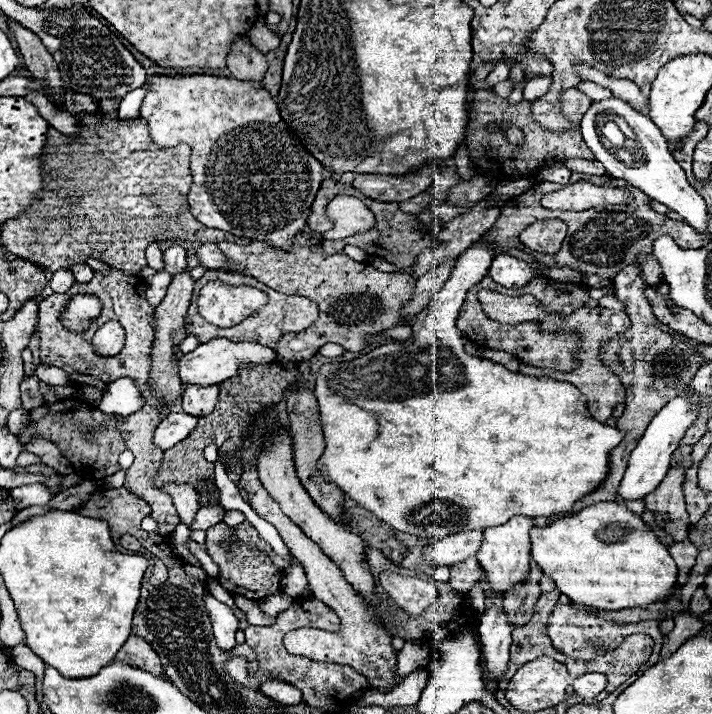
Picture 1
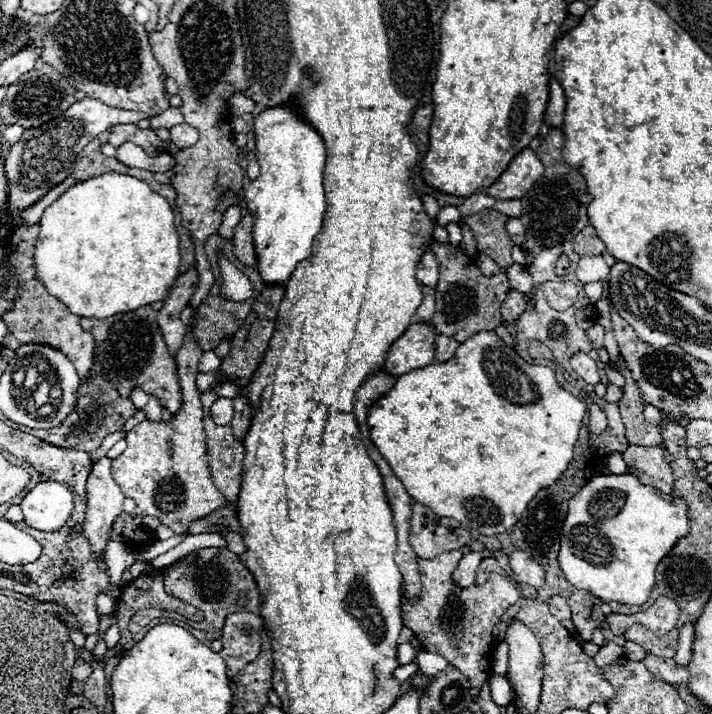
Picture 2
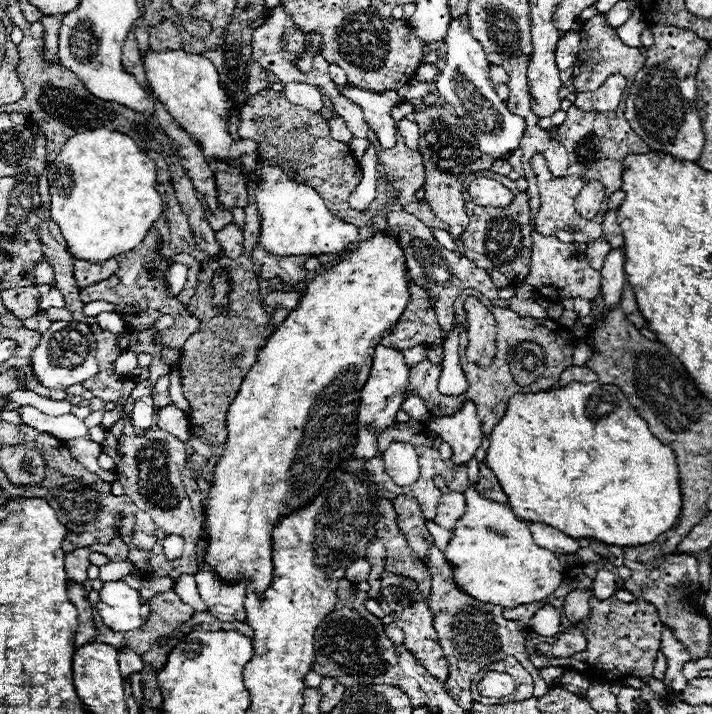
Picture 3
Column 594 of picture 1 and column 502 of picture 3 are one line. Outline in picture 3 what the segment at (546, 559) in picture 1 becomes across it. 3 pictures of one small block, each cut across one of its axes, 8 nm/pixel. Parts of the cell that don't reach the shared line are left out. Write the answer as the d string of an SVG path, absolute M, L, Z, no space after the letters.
M468 488L466 512L456 522L452 538L444 550L446 562L452 566L456 586L468 596L496 604L502 608L516 608L520 604L542 602L562 582L562 564L558 556L534 544L526 522L516 520L508 504L492 502Z

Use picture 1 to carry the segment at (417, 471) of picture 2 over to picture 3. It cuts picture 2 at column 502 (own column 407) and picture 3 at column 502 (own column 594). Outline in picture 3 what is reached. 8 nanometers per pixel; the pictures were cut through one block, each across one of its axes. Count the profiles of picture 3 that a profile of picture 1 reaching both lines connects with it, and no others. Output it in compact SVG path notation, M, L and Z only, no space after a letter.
M572 382L564 388L550 390L550 392L536 392L536 394L516 394L508 402L508 410L500 424L496 424L494 432L490 434L490 446L486 454L486 464L490 464L490 470L498 476L498 482L502 484L502 490L508 494L508 502L512 504L512 510L520 520L538 520L546 522L552 528L558 528L560 532L572 536L572 538L592 538L604 544L614 546L640 546L654 542L662 532L672 528L674 520L682 512L682 492L680 492L680 476L678 476L678 464L676 454L670 446L662 444L650 430L644 418L640 418L634 408L630 406L626 394L614 386L614 384L580 384Z

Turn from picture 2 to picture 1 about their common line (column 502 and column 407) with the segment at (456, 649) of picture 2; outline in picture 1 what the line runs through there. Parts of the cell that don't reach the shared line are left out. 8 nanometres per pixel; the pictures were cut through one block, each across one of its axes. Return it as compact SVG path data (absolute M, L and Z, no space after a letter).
M386 572L386 576L380 582L382 582L384 590L390 594L390 598L408 614L418 616L436 602L434 584L430 584L422 578Z

